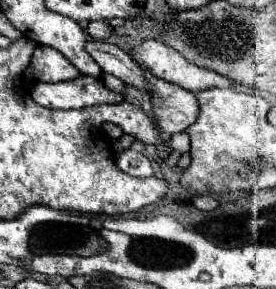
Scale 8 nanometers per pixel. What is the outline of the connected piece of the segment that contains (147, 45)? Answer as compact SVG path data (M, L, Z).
M147 39L141 45L133 47L135 59L145 65L155 77L161 77L169 83L181 85L187 91L201 91L207 87L235 87L237 81L225 75L219 75L211 69L197 67L185 61L173 47L157 39Z

